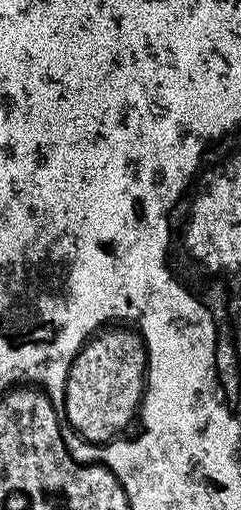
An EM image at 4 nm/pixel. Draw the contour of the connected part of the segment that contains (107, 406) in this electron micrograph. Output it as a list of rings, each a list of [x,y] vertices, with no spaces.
[[[114,314],[114,318],[102,318],[94,330],[89,330],[86,338],[78,342],[78,350],[70,354],[70,362],[66,362],[66,378],[62,378],[62,399],[60,406],[55,406],[56,420],[60,428],[60,436],[64,439],[71,438],[83,442],[94,450],[106,450],[109,446],[118,446],[118,442],[142,442],[142,434],[146,434],[146,398],[150,394],[150,342],[146,338],[146,330],[142,330],[142,322],[138,318],[126,318]]]

